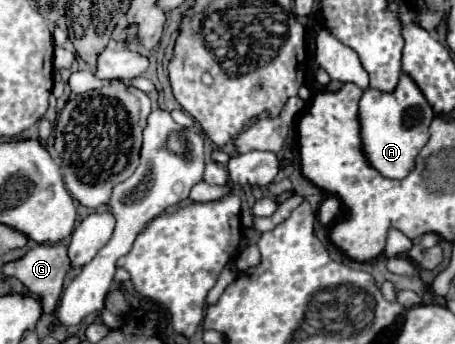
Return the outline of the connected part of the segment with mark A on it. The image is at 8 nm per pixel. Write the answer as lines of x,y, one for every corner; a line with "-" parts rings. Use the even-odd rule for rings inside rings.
402,73
394,91
378,91
366,89
360,99
360,127
364,139
364,151
370,163
390,179
402,179
414,167
414,159
420,153
420,147
428,141
430,121
434,117
434,109
428,99
416,87
408,73

